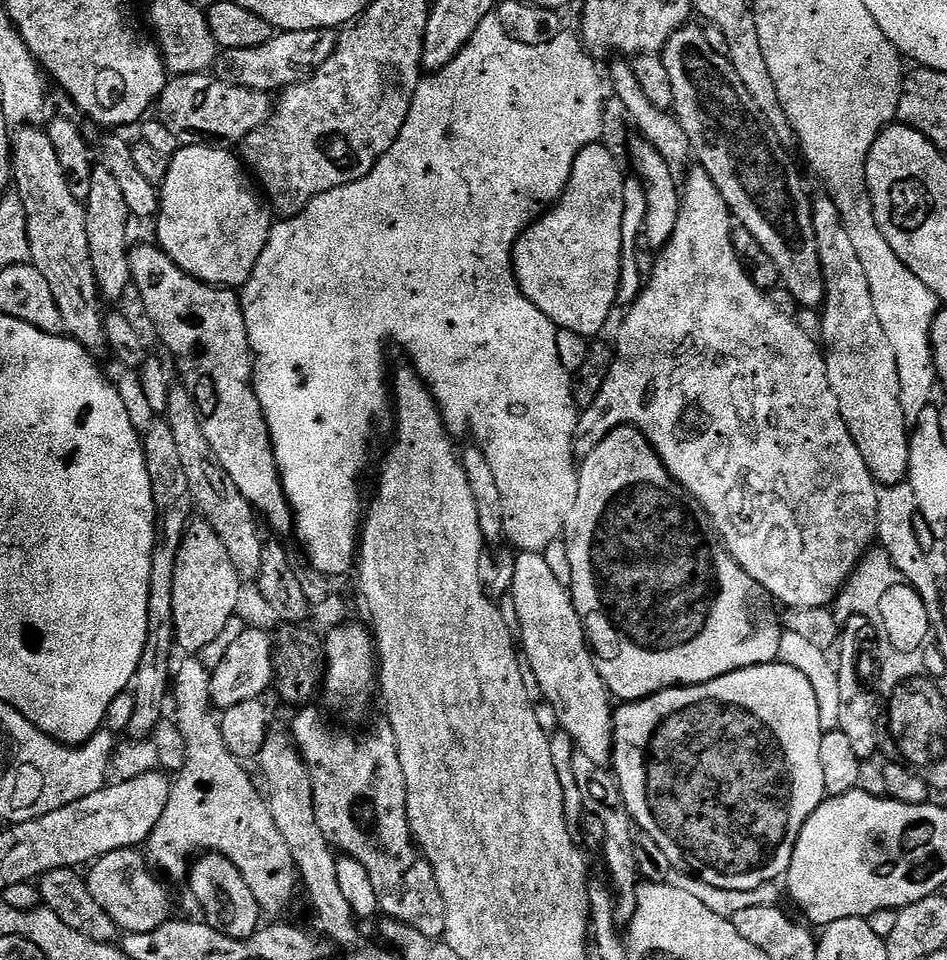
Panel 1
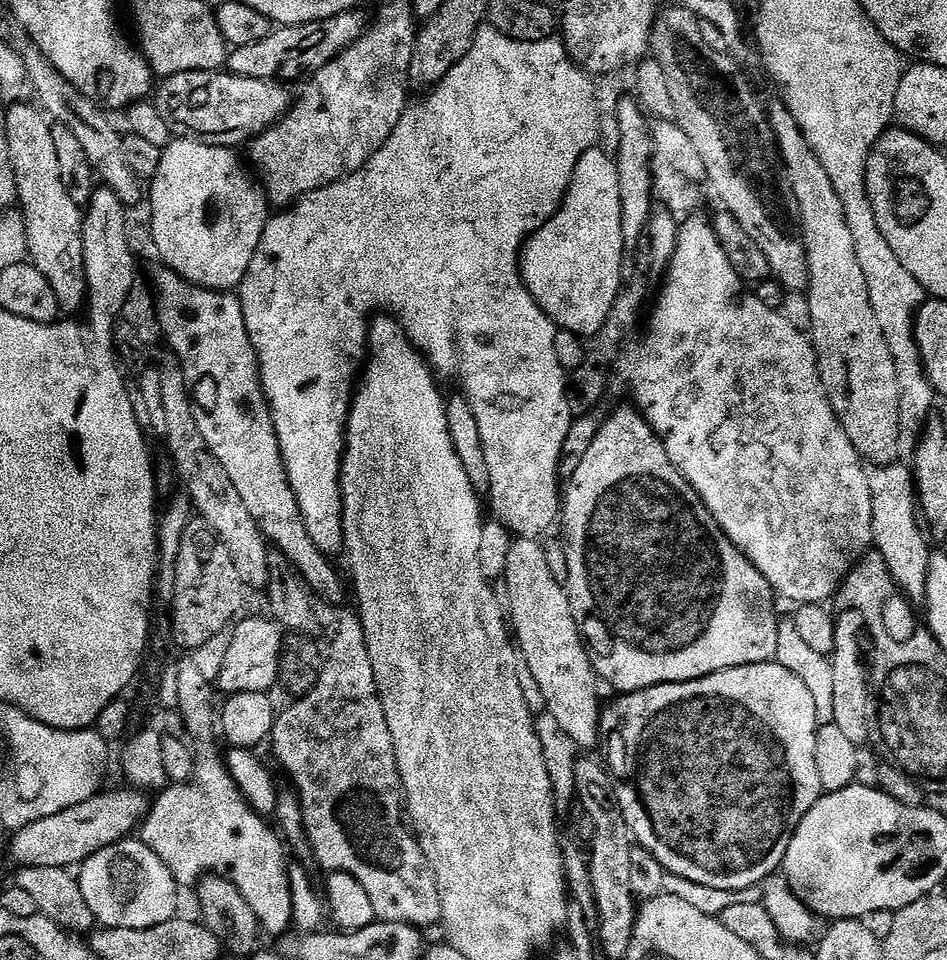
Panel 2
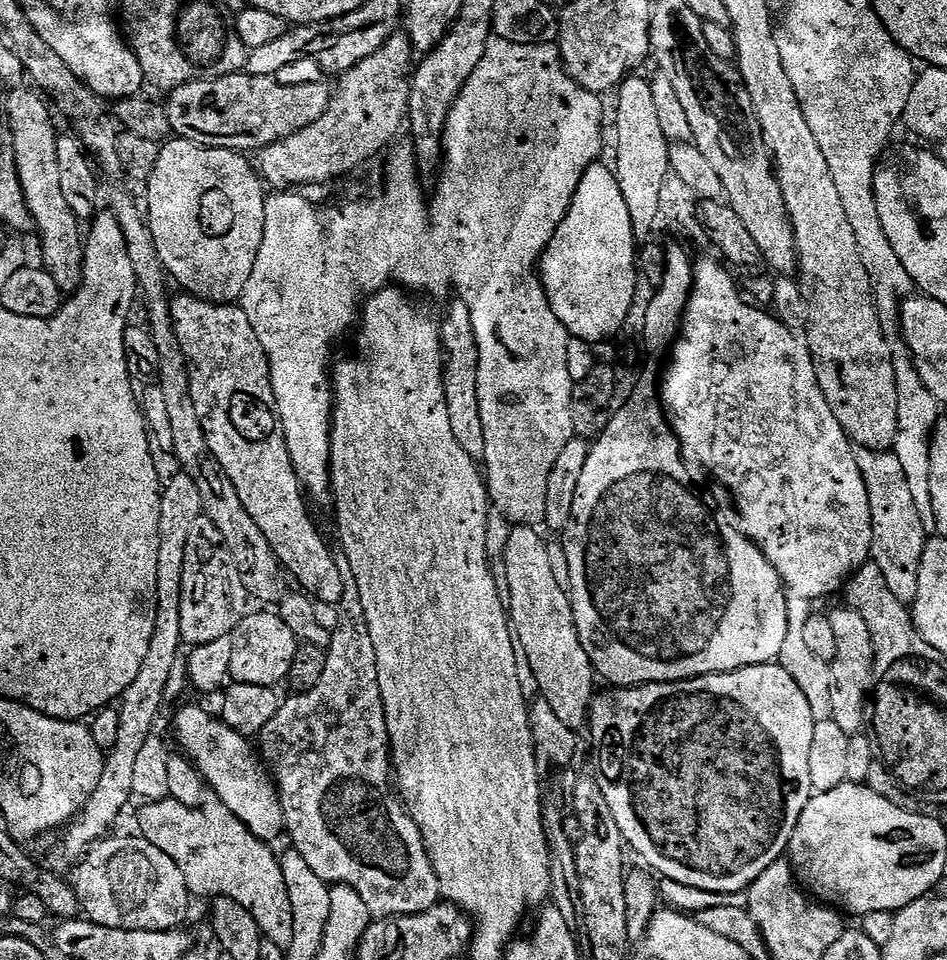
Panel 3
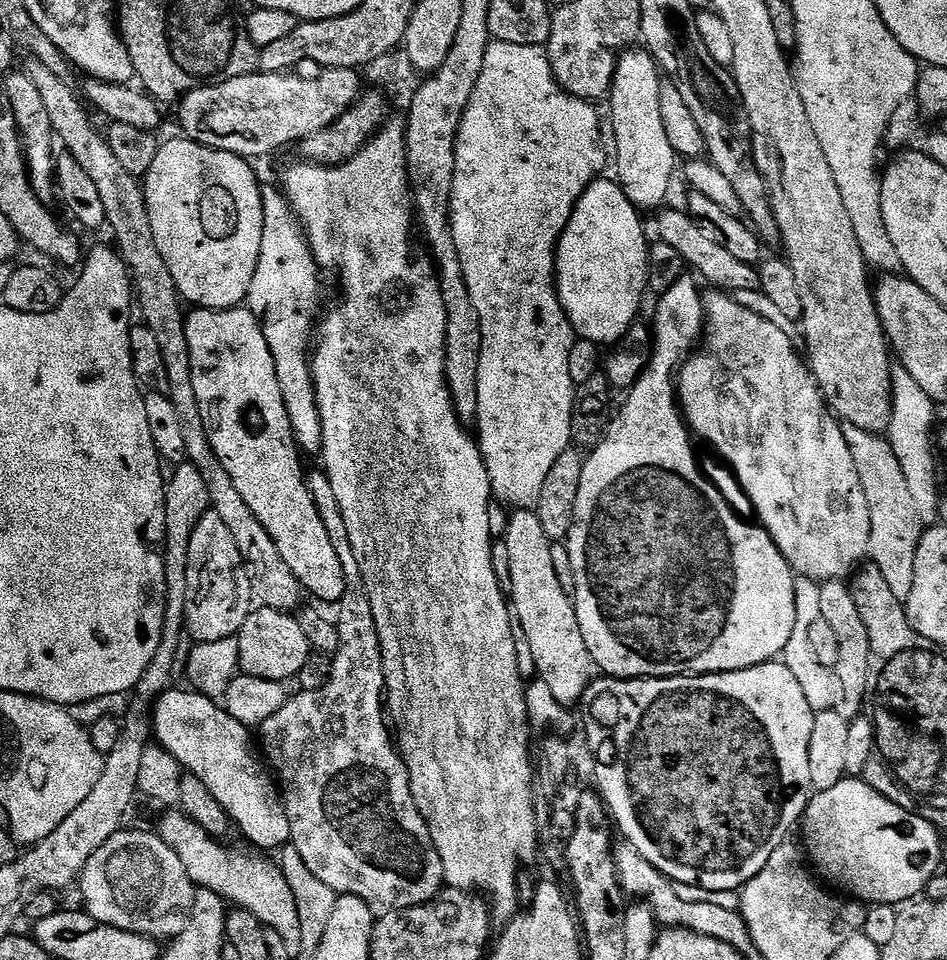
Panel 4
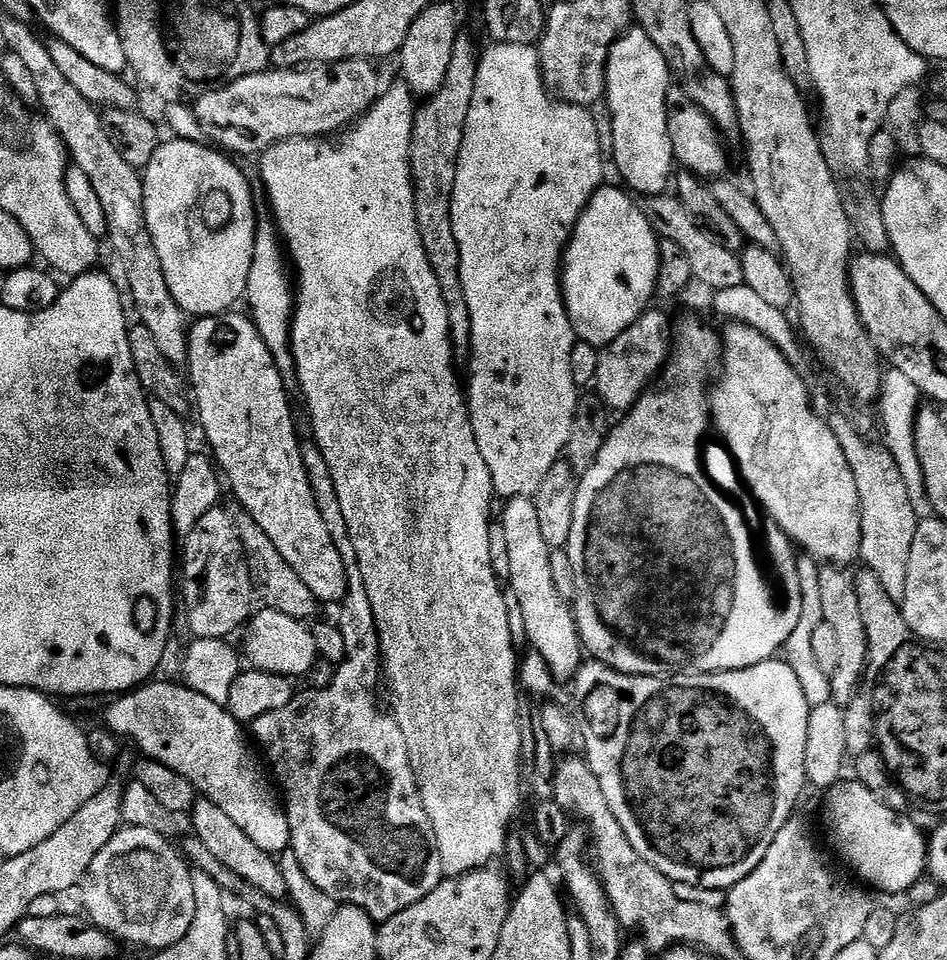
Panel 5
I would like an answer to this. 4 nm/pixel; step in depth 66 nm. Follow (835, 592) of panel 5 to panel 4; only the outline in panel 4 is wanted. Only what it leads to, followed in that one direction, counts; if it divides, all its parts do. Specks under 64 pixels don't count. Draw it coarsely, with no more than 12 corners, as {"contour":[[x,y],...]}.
{"contour":[[843,579],[820,584],[820,619],[839,653],[834,710],[865,711],[873,660],[870,634]]}

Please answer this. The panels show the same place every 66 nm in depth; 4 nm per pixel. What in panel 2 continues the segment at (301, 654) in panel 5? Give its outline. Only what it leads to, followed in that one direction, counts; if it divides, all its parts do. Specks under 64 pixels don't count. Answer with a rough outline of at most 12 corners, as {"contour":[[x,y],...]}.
{"contour":[[270,618],[241,619],[221,693],[271,693],[286,639]]}

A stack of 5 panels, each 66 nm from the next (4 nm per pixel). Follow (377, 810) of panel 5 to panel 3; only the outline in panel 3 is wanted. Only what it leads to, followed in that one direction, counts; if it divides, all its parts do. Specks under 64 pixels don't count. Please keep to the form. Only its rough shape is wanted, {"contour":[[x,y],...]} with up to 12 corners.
{"contour":[[346,550],[322,682],[258,748],[287,839],[373,917],[441,903],[394,787]]}

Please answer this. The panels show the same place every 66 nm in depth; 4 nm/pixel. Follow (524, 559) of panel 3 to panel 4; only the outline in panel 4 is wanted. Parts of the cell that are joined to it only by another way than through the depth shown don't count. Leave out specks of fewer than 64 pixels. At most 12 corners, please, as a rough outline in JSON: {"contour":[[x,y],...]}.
{"contour":[[509,515],[510,608],[536,675],[579,705],[594,665],[553,541]]}

